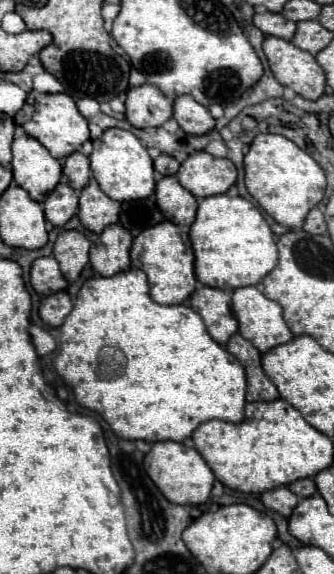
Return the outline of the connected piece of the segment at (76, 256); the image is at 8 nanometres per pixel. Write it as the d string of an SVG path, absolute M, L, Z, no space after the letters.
M81 231L59 233L53 247L53 257L57 259L61 273L69 283L73 283L89 263L89 245L89 239Z

